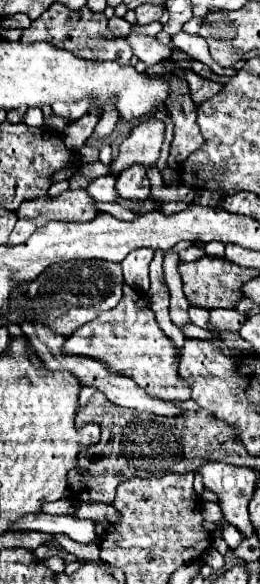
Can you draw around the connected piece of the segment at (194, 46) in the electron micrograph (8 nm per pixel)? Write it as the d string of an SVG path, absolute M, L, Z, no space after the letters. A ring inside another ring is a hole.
M178 33L178 35L172 35L172 41L178 49L182 49L184 53L188 53L190 57L206 63L212 71L220 73L220 75L234 76L238 73L234 68L223 68L216 65L212 59L210 59L210 53L208 53L208 43L200 37L200 35L188 35L188 33Z

